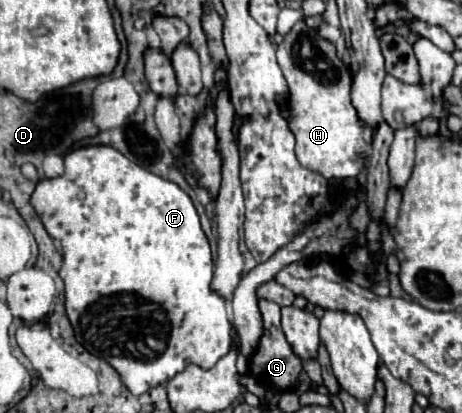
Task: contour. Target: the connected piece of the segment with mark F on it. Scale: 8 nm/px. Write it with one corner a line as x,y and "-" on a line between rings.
87,146
87,148
73,150
65,156
65,174
63,176
53,178
53,180
45,178
37,184
37,188
31,196
31,204
37,210
49,236
61,240
63,262
59,276
65,285
65,310
68,319
71,320
71,326
75,330
77,342
93,356
99,356
107,364
111,364
119,372
123,384
133,394
139,396
139,394
149,392
155,386
169,382
175,374
185,370
185,366
189,362
197,362
199,366
211,368
211,366
215,366
215,362
219,358
223,358
229,350
235,348
233,334
231,334
231,322
229,322
227,310
225,310
225,300
211,288
213,254
211,254
209,240
201,228
199,214
197,214
191,198
175,182
169,182
161,176
155,176
149,170
143,170
141,166
137,166
135,162
129,162
119,150
115,150
111,146

